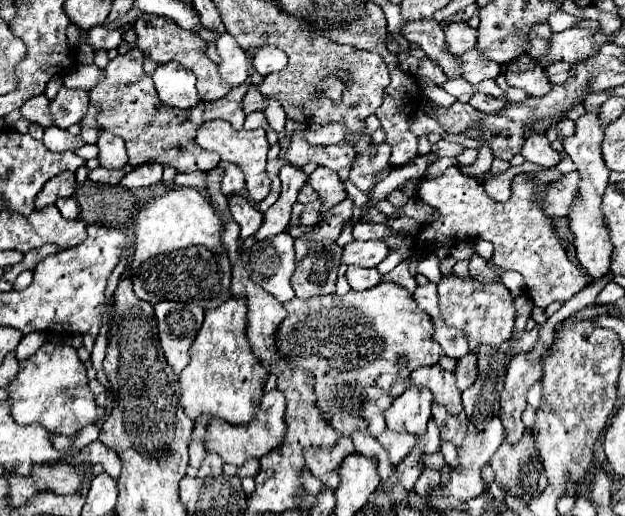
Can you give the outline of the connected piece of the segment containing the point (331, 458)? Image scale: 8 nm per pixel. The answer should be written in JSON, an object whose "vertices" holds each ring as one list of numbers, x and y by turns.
{"vertices":[[342,437,334,445,334,449,306,449,304,451,304,459,306,459,306,467,312,471,312,475,318,477,328,489,334,491,338,487,336,467,350,453,354,453,352,441]]}

